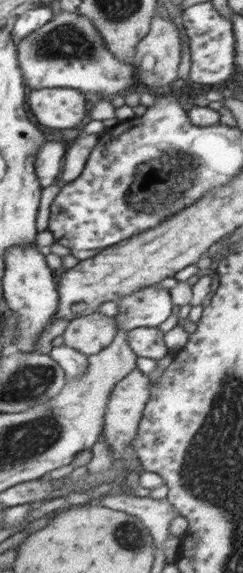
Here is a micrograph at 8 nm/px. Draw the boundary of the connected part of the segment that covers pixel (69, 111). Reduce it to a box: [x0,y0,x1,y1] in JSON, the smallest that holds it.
[27,89,87,128]

